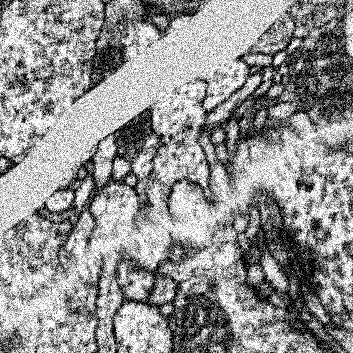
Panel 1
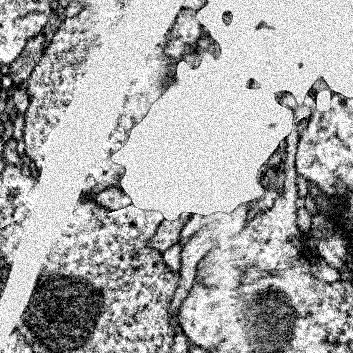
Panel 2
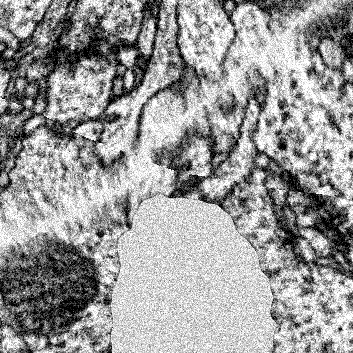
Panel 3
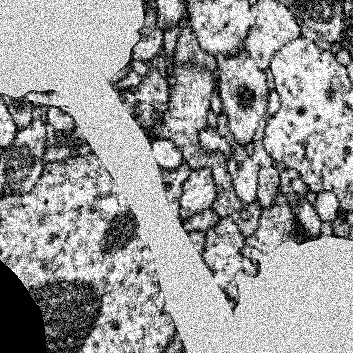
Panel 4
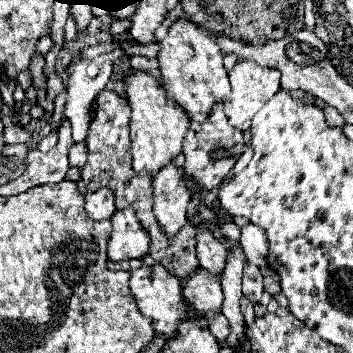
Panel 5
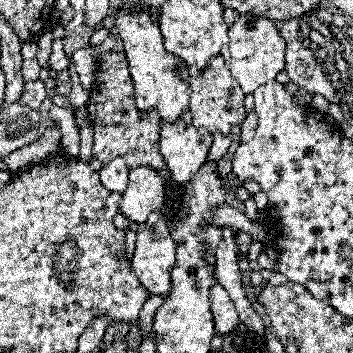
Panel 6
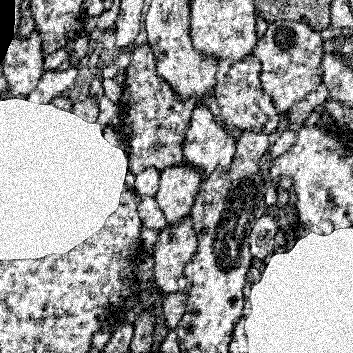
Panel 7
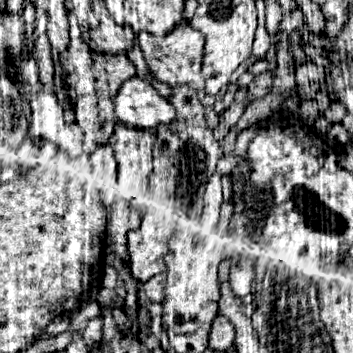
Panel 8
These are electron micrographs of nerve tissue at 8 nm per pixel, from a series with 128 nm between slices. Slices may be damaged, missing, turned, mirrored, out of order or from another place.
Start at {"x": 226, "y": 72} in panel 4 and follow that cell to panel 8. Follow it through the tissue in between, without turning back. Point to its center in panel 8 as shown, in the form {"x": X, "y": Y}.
{"x": 175, "y": 56}

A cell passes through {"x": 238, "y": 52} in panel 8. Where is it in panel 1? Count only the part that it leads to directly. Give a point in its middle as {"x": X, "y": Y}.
{"x": 229, "y": 75}

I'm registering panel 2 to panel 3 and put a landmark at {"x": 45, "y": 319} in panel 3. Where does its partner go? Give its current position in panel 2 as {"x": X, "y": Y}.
{"x": 60, "y": 341}

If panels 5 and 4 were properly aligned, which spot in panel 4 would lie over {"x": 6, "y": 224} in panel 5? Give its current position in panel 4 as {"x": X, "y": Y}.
{"x": 47, "y": 222}

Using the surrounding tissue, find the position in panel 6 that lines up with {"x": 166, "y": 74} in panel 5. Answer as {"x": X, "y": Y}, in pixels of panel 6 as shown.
{"x": 171, "y": 43}

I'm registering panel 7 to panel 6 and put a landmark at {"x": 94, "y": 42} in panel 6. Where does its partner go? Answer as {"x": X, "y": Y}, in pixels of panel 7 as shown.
{"x": 126, "y": 45}

